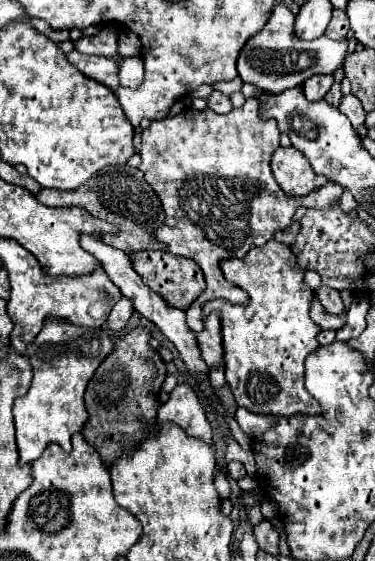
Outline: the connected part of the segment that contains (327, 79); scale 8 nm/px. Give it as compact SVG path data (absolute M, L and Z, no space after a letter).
M328 74L328 76L312 76L308 78L302 88L304 88L304 94L308 100L322 100L324 94L330 90L330 86L334 84L334 78Z

